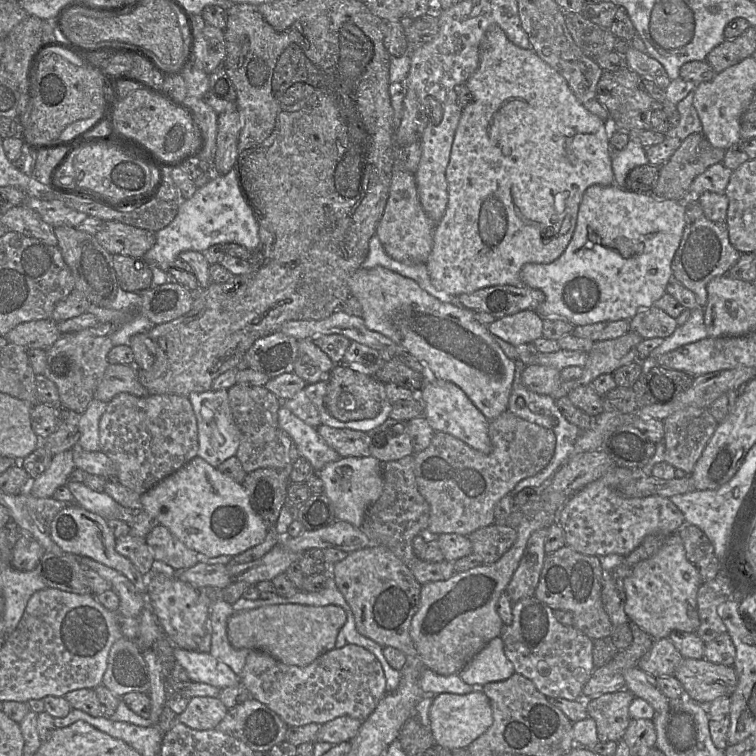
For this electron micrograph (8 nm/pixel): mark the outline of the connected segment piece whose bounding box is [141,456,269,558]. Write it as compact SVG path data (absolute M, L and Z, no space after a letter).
M199 456L142 494L141 503L143 511L156 517L189 549L207 558L241 554L260 544L269 529L253 511L243 485Z

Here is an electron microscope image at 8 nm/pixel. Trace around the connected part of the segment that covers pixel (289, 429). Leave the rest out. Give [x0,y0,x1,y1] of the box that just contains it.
[278,405,341,473]

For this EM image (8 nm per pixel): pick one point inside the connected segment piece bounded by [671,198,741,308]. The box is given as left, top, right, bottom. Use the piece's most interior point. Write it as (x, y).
(705, 252)

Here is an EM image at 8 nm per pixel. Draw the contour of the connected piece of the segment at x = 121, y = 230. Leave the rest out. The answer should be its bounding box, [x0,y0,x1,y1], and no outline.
[94,221,156,258]

